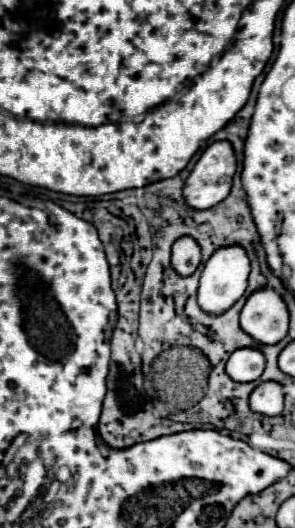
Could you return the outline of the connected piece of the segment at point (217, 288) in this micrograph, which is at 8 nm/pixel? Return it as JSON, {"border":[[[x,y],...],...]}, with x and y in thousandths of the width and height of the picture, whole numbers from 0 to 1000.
{"border":[[[766,464],[719,479],[719,487],[698,494],[678,544],[671,544],[671,574],[698,593],[753,593],[759,585],[786,581],[834,551],[841,544],[841,521],[847,521],[847,491],[820,464]]]}

